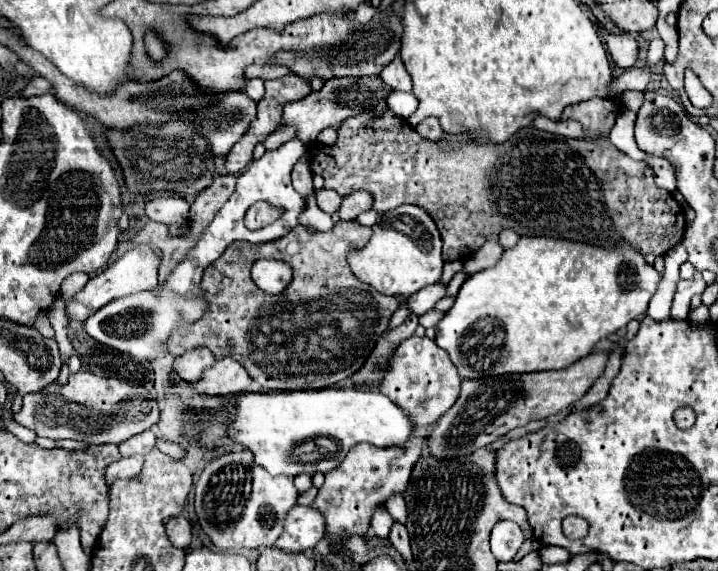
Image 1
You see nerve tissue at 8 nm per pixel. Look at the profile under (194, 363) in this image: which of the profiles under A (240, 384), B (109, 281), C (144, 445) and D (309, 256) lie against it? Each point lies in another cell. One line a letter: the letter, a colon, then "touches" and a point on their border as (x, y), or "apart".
A: touches (202, 372)
B: apart
C: apart
D: touches (197, 347)

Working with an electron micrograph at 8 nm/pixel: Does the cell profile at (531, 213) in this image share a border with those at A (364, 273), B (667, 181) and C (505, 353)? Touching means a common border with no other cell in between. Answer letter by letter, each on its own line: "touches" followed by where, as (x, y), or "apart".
A: touches (430, 217)
B: touches (655, 181)
C: touches (593, 245)

